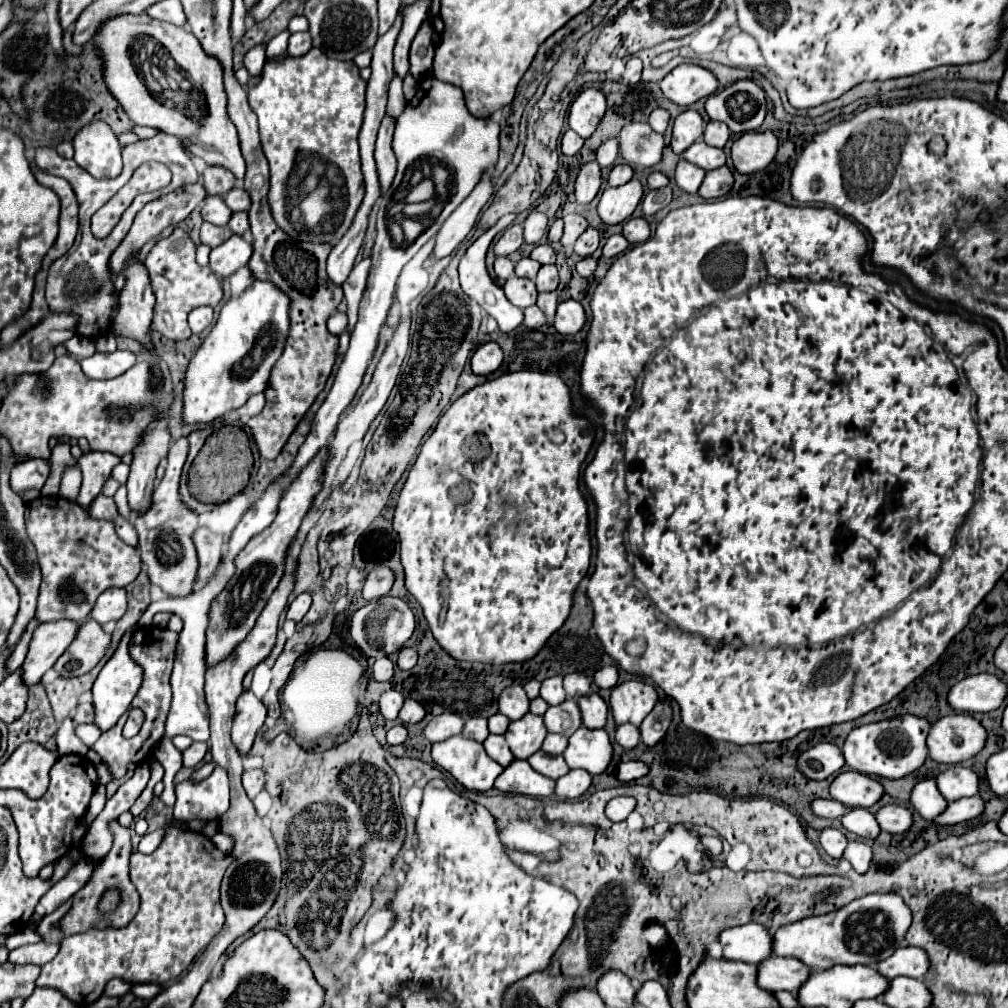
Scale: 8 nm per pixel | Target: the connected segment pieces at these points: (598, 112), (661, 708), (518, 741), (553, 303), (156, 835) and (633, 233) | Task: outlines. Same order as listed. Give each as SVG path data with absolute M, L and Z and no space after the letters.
M584 90L578 94L578 98L572 102L568 112L568 124L570 128L580 134L582 138L590 138L594 130L598 128L602 116L606 110L606 100L600 90Z
M658 702L654 710L640 724L640 738L646 746L654 746L668 730L672 722L672 708L668 702Z
M528 712L520 720L510 722L504 736L508 740L512 754L516 758L526 760L542 746L544 738L546 738L546 726L544 726L542 716L534 716Z
M544 292L544 294L538 294L538 308L546 314L548 322L552 322L556 306L558 306L558 296L556 296L556 292Z
M162 826L162 828L158 828L158 830L154 830L154 832L144 834L144 836L142 836L142 840L140 840L140 844L138 844L138 852L154 852L154 850L160 846L162 836L166 836L164 826Z
M630 218L624 228L622 228L622 236L630 242L630 244L640 244L644 240L648 240L650 236L650 228L648 222L644 218Z

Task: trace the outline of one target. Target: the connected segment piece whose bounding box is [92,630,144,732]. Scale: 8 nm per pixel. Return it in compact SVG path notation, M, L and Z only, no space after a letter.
M128 630L128 632L122 636L122 640L120 640L116 652L114 652L112 658L106 662L106 666L104 666L102 672L98 674L98 678L96 678L96 682L94 682L94 688L92 688L92 694L94 694L94 710L96 710L96 720L94 720L94 722L96 722L96 726L98 726L102 732L104 732L104 730L110 730L110 728L118 722L118 718L130 708L132 698L136 696L136 692L138 692L140 686L142 686L142 678L144 678L142 666L138 666L138 664L134 662L134 658L130 656L130 650L128 650L132 632L134 632L134 630Z

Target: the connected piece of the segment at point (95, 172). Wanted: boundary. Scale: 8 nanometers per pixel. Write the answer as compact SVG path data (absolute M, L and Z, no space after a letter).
M90 122L74 136L74 160L94 178L116 178L122 172L118 136L106 122Z

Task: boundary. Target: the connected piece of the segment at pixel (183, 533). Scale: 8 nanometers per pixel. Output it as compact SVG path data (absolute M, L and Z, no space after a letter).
M168 504L168 506L152 506L142 518L136 520L136 530L140 538L140 556L148 568L148 576L152 584L158 584L168 596L186 596L192 592L198 558L192 542L192 534L198 528L198 514L188 506Z

